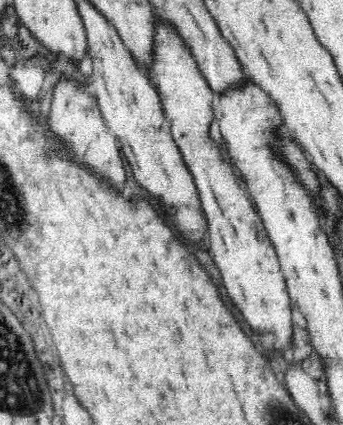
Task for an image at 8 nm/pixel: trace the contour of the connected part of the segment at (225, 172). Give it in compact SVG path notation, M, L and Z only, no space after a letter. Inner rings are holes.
M160 18L156 22L155 59L152 60L151 75L147 77L157 95L160 96L160 103L165 116L172 121L170 131L180 147L190 175L194 178L202 211L205 213L208 222L208 252L217 268L221 270L223 284L231 302L243 314L243 318L247 320L247 324L253 330L257 330L259 334L265 332L265 330L273 330L277 334L275 348L285 350L287 346L291 346L291 332L293 332L291 330L293 316L291 308L293 302L291 302L288 293L284 274L280 269L276 250L268 237L261 217L255 209L255 202L250 198L245 187L241 186L241 183L237 183L237 180L239 180L237 170L232 163L223 159L221 147L219 147L217 140L213 139L212 133L215 123L214 91L210 90L209 83L205 82L205 77L201 75L201 71L197 70L197 63L194 62L193 55L189 54L189 47L185 47L185 43L178 38L177 31L173 31L173 27Z

